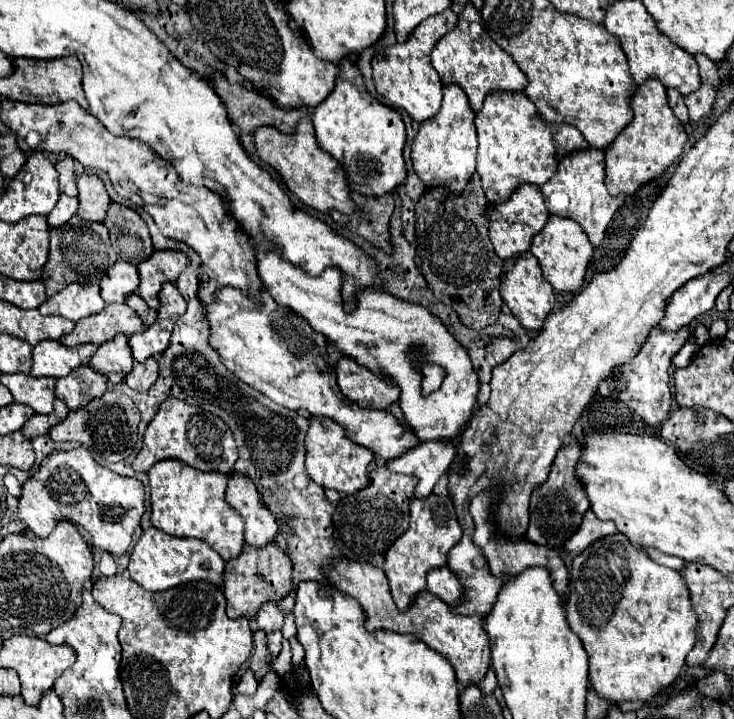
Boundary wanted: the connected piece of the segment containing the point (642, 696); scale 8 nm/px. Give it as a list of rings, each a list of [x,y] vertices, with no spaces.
[[[614,534],[614,536],[608,536],[608,538],[602,538],[598,542],[594,542],[590,548],[586,548],[586,552],[578,554],[574,560],[572,560],[572,570],[570,570],[570,584],[568,584],[568,600],[566,600],[566,614],[568,614],[568,624],[570,628],[574,630],[574,634],[578,634],[578,638],[582,640],[584,644],[584,650],[588,652],[588,658],[590,658],[590,668],[588,668],[588,680],[590,680],[590,688],[604,700],[610,700],[610,702],[636,702],[636,700],[650,700],[652,696],[656,696],[662,688],[670,686],[674,682],[676,676],[684,674],[692,675],[700,680],[711,674],[713,670],[704,670],[700,667],[689,667],[686,662],[686,654],[692,650],[694,642],[696,642],[696,620],[698,616],[694,616],[694,610],[690,608],[690,598],[688,598],[688,592],[686,592],[686,584],[682,582],[680,578],[680,572],[678,570],[670,570],[670,568],[664,568],[664,566],[658,566],[656,562],[652,562],[644,552],[640,552],[638,548],[634,548],[630,544],[630,540],[626,540],[626,536],[622,534]]]

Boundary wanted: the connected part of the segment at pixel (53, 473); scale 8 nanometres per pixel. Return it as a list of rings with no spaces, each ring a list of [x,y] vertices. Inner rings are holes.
[[[86,448],[70,452],[52,452],[44,458],[40,470],[32,474],[20,496],[18,516],[36,534],[48,536],[60,520],[72,522],[84,540],[108,554],[122,556],[128,552],[132,534],[144,514],[144,486],[136,478],[120,476],[96,464]]]

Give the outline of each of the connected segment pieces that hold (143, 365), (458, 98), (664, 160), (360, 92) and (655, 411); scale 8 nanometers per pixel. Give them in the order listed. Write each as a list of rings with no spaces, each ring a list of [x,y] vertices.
[[[148,358],[146,362],[134,362],[132,372],[126,376],[126,384],[132,390],[146,392],[158,378],[158,362],[154,358]]]
[[[450,84],[450,88],[444,86],[444,100],[440,112],[434,118],[422,122],[414,138],[412,144],[414,172],[420,176],[426,188],[444,186],[452,194],[462,196],[468,180],[476,172],[476,148],[478,142],[474,128],[474,112],[466,100],[466,94],[462,92],[462,88],[454,88],[454,84]]]
[[[648,80],[638,86],[632,96],[634,120],[606,146],[606,186],[612,196],[616,194],[634,194],[644,184],[658,180],[666,168],[684,152],[688,134],[684,126],[674,120],[666,100],[666,88],[660,80]]]
[[[350,58],[340,64],[338,84],[334,86],[334,92],[330,92],[330,96],[314,108],[312,122],[318,144],[340,162],[352,190],[364,196],[384,196],[392,194],[404,182],[404,122],[396,110],[380,104],[366,92],[360,70],[350,62]]]
[[[688,330],[668,334],[668,332],[652,332],[646,342],[640,346],[638,354],[622,366],[616,366],[612,370],[612,376],[600,384],[600,394],[602,396],[620,396],[622,402],[626,402],[636,414],[642,416],[644,422],[648,424],[660,424],[670,412],[672,404],[672,394],[670,394],[670,366],[672,358],[678,354],[678,350],[690,340]]]

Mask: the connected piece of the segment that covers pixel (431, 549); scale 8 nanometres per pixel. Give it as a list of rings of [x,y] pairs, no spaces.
[[[430,494],[424,500],[418,500],[418,498],[410,500],[410,526],[388,548],[386,560],[382,566],[390,582],[390,594],[394,598],[394,604],[400,610],[406,610],[412,604],[416,592],[426,588],[426,572],[446,564],[446,554],[460,540],[460,536],[462,536],[462,530],[456,520],[456,512],[454,512],[454,506],[450,504],[450,498]]]

